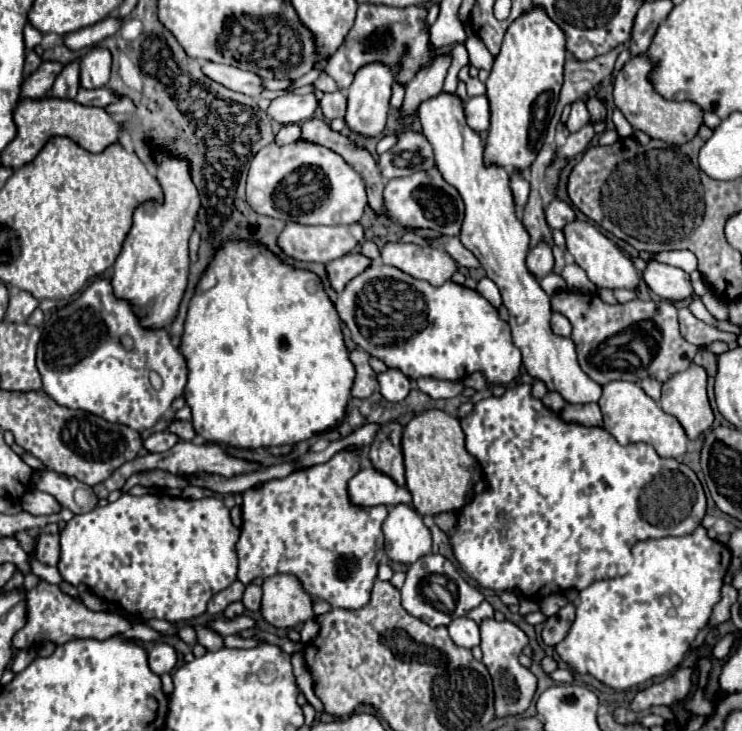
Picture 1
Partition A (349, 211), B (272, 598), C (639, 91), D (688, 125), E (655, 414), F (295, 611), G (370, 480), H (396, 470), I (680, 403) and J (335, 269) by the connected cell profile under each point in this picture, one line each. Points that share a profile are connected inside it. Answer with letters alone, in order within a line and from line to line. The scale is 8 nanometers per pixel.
A
B F
C D
E
G
H
I
J

